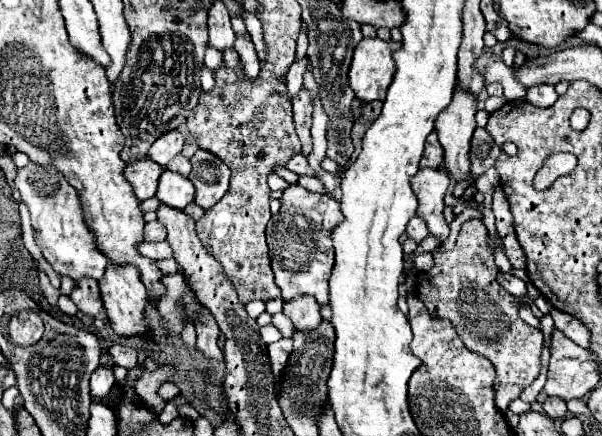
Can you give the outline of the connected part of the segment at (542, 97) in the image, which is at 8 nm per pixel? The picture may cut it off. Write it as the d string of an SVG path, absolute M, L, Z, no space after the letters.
M541 84L541 86L533 86L527 90L527 100L539 108L549 108L555 104L557 100L557 92L555 92L555 86L553 84Z

